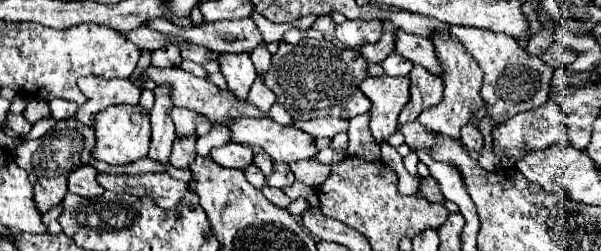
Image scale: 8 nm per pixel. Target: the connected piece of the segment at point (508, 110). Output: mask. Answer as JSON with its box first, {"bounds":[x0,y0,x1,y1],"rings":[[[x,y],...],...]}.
{"bounds":[450,26,554,170],"rings":[[[450,26],[452,36],[456,36],[468,54],[476,58],[478,66],[484,72],[484,86],[482,86],[482,98],[488,104],[488,112],[480,122],[480,132],[486,138],[486,144],[480,151],[478,162],[485,170],[500,170],[499,159],[492,151],[492,137],[488,136],[492,132],[494,124],[500,124],[518,112],[534,110],[542,106],[548,100],[548,90],[550,90],[550,80],[554,76],[554,70],[542,62],[538,56],[530,56],[526,50],[522,50],[516,42],[516,38],[508,34],[496,34],[488,32],[482,28],[468,28],[468,26]]]}

